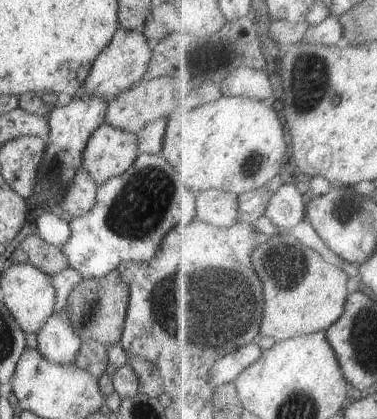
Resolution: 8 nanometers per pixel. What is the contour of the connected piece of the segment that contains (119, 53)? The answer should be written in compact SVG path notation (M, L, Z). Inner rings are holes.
M118 27L114 37L110 39L110 43L102 49L100 55L94 60L78 96L94 97L96 95L96 97L104 97L108 102L116 99L118 94L138 85L143 80L146 67L148 67L147 63L151 57L150 40L144 35L143 30L128 31L124 27Z

